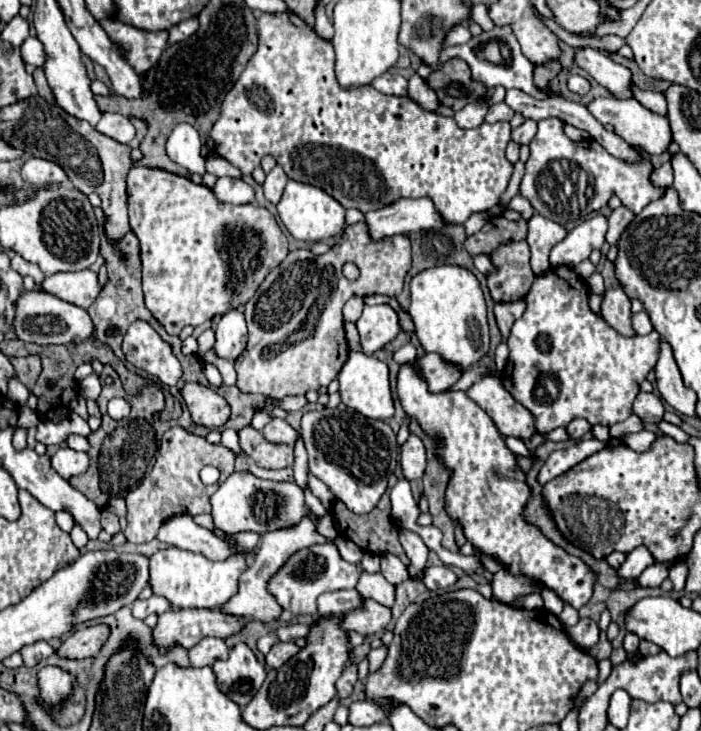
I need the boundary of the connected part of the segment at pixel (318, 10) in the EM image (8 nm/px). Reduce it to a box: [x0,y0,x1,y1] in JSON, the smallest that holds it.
[313,3,333,41]

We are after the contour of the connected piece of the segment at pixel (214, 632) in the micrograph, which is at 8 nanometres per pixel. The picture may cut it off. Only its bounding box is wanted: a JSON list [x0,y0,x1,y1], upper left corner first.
[153,609,243,653]

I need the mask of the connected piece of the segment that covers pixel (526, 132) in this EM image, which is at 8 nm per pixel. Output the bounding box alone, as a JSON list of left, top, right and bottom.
[511,119,537,145]

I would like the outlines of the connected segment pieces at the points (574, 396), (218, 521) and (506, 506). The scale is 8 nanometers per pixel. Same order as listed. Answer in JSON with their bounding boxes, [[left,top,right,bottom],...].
[[501,267,657,431],[211,471,313,535],[397,363,597,609]]

